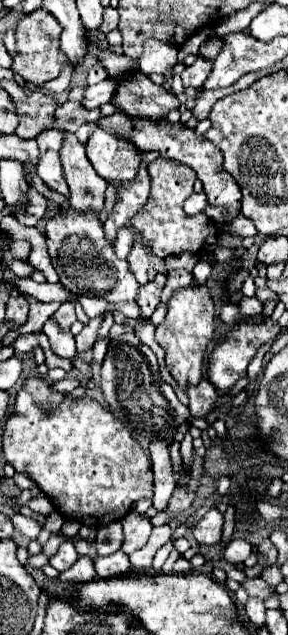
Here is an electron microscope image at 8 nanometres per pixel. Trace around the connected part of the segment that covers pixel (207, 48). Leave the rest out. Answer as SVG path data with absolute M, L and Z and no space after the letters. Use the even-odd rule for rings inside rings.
M212 37L212 39L206 39L204 43L202 43L202 47L200 47L200 55L204 55L204 57L216 57L218 55L218 49L222 49L222 37Z

